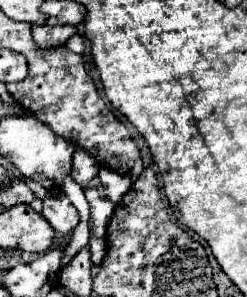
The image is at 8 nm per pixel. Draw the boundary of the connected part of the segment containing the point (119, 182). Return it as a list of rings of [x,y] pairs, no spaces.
[[[101,166],[98,172],[98,178],[101,185],[105,187],[105,197],[111,201],[111,203],[119,203],[123,199],[123,195],[129,191],[131,187],[131,177],[127,175],[119,175],[117,171],[109,169],[108,167]]]

